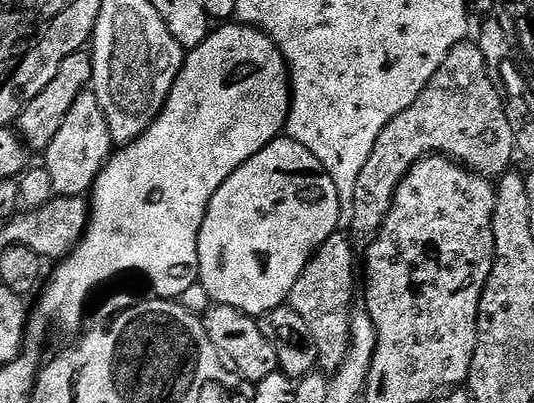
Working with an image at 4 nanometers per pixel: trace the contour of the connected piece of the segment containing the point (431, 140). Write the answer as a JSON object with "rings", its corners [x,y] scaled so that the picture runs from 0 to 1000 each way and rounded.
{"rings":[[[869,102],[854,112],[841,141],[833,141],[826,171],[818,171],[796,221],[788,221],[788,241],[781,241],[781,251],[773,251],[766,270],[743,280],[743,290],[736,290],[736,300],[728,300],[728,310],[713,320],[713,340],[706,340],[699,380],[691,380],[691,400],[684,400],[684,412],[669,439],[669,469],[661,479],[661,558],[655,566],[663,581],[700,588],[708,578],[736,509],[740,471],[772,409],[787,395],[798,395],[801,385],[850,395],[876,424],[891,424],[906,439],[933,439],[959,422],[957,392],[966,392],[968,385],[961,318],[953,313],[953,290],[946,290],[934,218],[929,199],[912,179],[908,141],[903,139],[895,104]]]}

